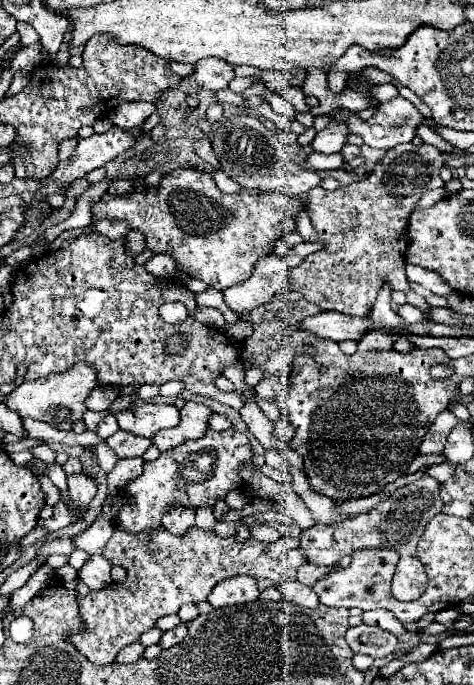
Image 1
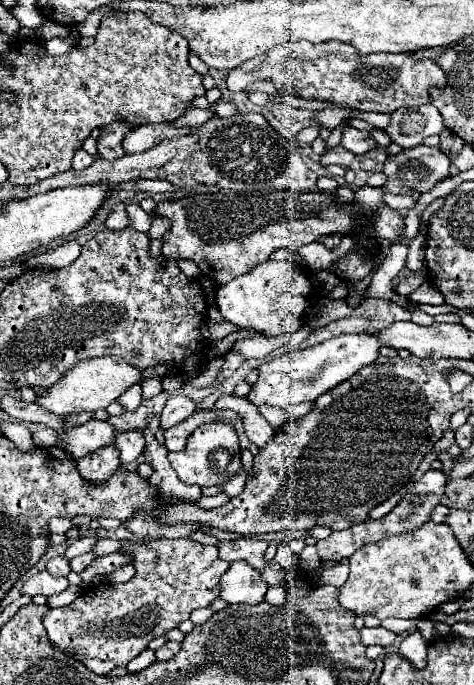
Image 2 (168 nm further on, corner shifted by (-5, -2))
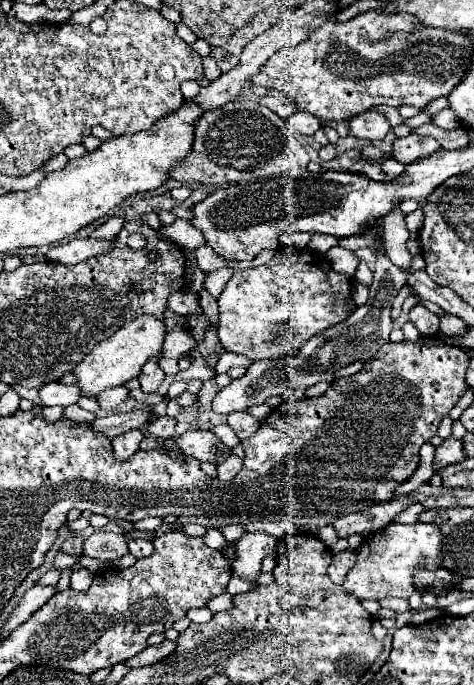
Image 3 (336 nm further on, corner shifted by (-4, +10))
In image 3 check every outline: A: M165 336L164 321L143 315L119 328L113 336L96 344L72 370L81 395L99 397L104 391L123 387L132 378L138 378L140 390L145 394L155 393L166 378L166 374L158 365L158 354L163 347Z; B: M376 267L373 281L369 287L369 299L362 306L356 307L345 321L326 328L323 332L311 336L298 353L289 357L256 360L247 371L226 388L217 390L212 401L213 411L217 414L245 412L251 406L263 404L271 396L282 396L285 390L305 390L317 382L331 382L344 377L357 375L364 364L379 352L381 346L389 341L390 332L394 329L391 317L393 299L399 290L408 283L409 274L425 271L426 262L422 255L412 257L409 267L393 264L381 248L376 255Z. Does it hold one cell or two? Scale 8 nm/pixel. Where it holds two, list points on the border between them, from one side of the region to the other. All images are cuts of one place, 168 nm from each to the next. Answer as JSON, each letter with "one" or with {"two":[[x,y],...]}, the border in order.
{"A":{"two":[[157,356],[155,355],[142,366],[138,377]]},"B":"one"}

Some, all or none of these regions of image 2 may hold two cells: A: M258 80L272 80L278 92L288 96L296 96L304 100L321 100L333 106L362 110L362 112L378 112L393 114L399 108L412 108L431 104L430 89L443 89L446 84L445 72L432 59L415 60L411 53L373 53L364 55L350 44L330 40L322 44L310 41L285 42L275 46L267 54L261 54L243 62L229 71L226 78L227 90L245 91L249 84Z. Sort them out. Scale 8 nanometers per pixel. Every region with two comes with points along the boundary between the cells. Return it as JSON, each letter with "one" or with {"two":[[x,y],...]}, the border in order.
{"A":"one"}

